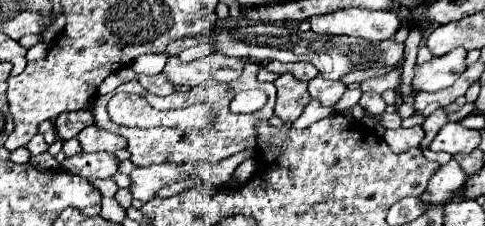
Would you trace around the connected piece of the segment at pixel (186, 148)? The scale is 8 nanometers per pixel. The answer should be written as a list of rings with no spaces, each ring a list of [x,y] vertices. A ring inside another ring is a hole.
[[[245,62],[245,68],[243,68],[243,74],[239,76],[239,80],[235,82],[229,82],[229,84],[223,84],[223,82],[215,82],[215,80],[207,80],[203,84],[197,84],[195,88],[191,90],[183,90],[183,92],[175,92],[171,96],[151,96],[145,88],[141,88],[141,84],[137,80],[131,80],[131,82],[125,82],[119,86],[119,90],[125,90],[125,92],[137,92],[145,98],[149,98],[149,104],[153,108],[161,108],[161,110],[171,110],[171,108],[181,108],[181,106],[191,106],[191,104],[199,104],[199,102],[207,102],[211,104],[213,112],[215,112],[215,124],[209,124],[207,128],[203,130],[181,130],[181,128],[123,128],[119,124],[115,124],[109,116],[107,116],[107,102],[113,98],[113,94],[105,94],[105,96],[97,96],[97,102],[95,102],[95,108],[93,108],[93,118],[95,118],[95,124],[103,130],[111,130],[123,138],[127,138],[129,142],[129,154],[131,154],[131,162],[139,168],[147,168],[151,164],[163,164],[163,162],[197,162],[197,160],[209,160],[209,164],[215,164],[223,158],[229,158],[245,148],[255,148],[255,124],[259,120],[269,120],[274,114],[275,108],[275,86],[273,84],[261,84],[257,80],[257,70],[259,66],[253,64],[253,62]],[[249,88],[263,88],[269,96],[267,104],[263,106],[261,110],[255,112],[255,114],[233,114],[229,110],[229,102],[231,98],[241,92],[241,90],[249,90]]]

